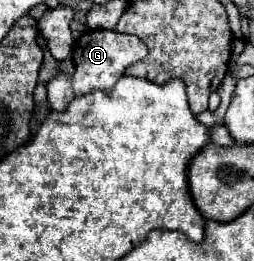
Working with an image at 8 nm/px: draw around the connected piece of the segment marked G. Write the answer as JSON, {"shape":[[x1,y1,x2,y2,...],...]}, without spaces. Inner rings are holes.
{"shape":[[93,29,79,37,79,41,73,47,73,61,75,61,75,73,73,73,73,91,75,95,85,95,95,89,109,91,113,85,123,77,125,67,131,63,137,63,147,57,147,45,135,37,135,35,123,35,109,29]]}

